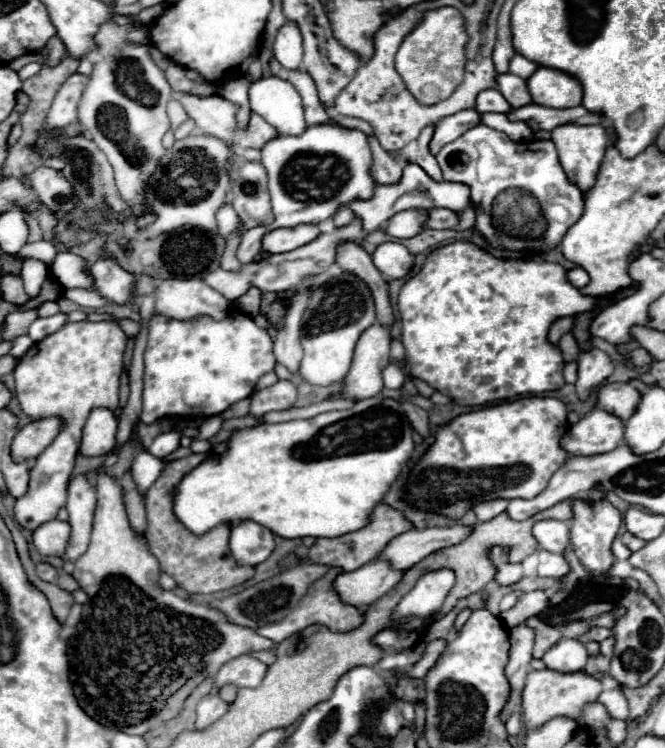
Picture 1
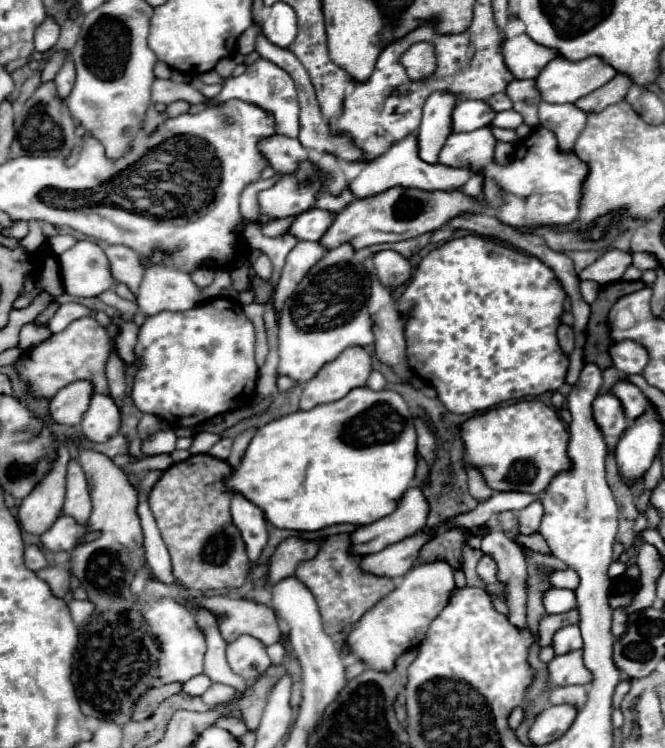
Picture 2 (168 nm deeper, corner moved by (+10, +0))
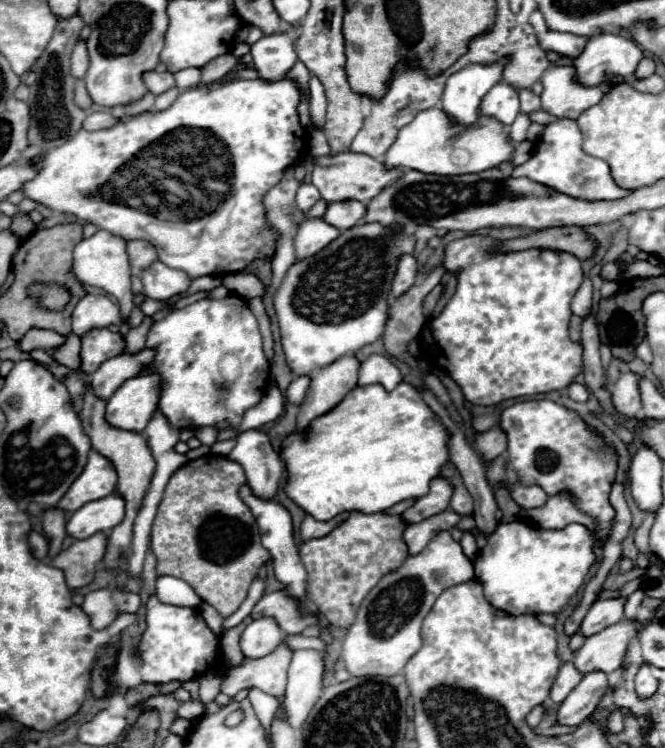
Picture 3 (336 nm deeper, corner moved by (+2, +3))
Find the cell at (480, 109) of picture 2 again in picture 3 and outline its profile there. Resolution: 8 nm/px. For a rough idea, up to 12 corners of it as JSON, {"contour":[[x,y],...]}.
{"contour":[[496,83],[480,103],[488,115],[510,125],[520,113],[518,93]]}

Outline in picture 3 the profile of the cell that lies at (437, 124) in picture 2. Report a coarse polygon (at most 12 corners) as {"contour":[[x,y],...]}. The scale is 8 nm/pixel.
{"contour":[[506,59],[454,73],[442,111],[462,127],[478,123],[482,97],[502,79]]}

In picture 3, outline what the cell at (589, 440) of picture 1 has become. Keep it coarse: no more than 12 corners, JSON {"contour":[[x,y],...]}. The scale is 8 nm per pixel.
{"contour":[[622,373],[608,389],[628,419],[642,415],[638,375]]}

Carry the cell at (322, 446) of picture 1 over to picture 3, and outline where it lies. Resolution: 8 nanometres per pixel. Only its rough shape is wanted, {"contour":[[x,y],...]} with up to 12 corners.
{"contour":[[408,383],[288,433],[284,493],[328,521],[420,499],[448,433]]}

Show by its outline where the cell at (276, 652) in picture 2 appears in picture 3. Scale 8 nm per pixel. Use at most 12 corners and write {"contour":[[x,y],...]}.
{"contour":[[288,635],[284,643],[298,649],[322,651],[326,643],[318,637]]}

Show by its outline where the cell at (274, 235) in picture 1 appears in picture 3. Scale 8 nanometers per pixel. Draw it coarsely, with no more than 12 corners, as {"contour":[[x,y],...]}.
{"contour":[[360,201],[328,205],[322,219],[344,231],[364,217]]}

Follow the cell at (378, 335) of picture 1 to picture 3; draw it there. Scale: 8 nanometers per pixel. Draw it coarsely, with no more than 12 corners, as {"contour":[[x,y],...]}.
{"contour":[[360,361],[320,369],[298,413],[298,431],[358,385]]}

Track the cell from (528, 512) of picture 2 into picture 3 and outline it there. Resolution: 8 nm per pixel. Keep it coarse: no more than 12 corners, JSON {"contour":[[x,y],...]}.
{"contour":[[542,487],[512,489],[512,499],[522,509],[544,507],[548,495]]}

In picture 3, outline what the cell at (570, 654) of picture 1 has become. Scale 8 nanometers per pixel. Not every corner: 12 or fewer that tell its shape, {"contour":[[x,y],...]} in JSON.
{"contour":[[624,599],[594,601],[580,625],[584,637],[624,619]]}

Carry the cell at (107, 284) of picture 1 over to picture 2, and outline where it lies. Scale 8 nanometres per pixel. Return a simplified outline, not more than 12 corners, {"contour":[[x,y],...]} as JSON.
{"contour":[[106,246],[116,282],[132,292],[144,276],[144,260],[128,246]]}

